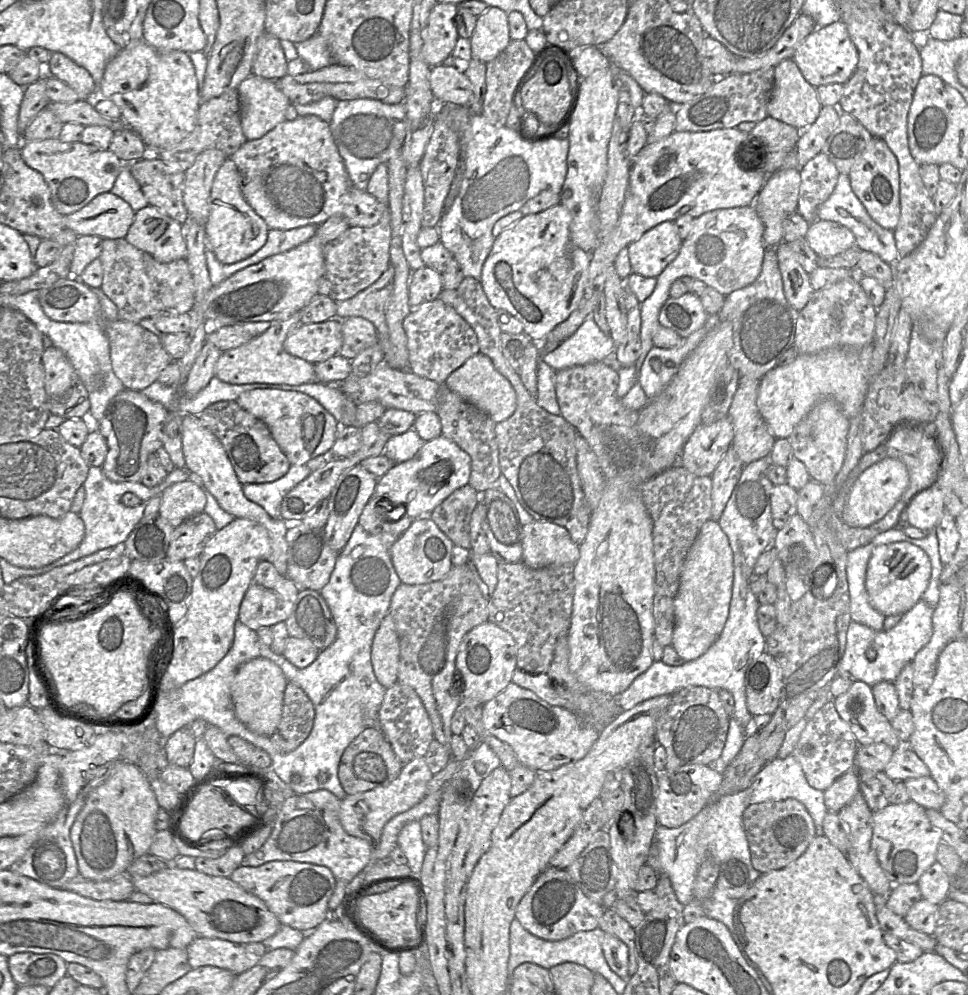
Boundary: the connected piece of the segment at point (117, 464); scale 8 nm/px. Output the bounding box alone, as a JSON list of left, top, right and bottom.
[97,389,169,482]

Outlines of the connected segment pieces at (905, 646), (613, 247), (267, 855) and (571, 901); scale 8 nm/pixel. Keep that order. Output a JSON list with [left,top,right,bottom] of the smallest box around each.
[[836,595,934,687],[545,127,768,344],[242,790,374,881],[515,867,605,941]]

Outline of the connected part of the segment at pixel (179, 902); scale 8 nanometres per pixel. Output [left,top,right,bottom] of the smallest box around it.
[130,866,281,943]

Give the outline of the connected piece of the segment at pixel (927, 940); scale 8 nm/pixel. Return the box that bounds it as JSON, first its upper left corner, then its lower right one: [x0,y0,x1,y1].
[876,897,937,951]

